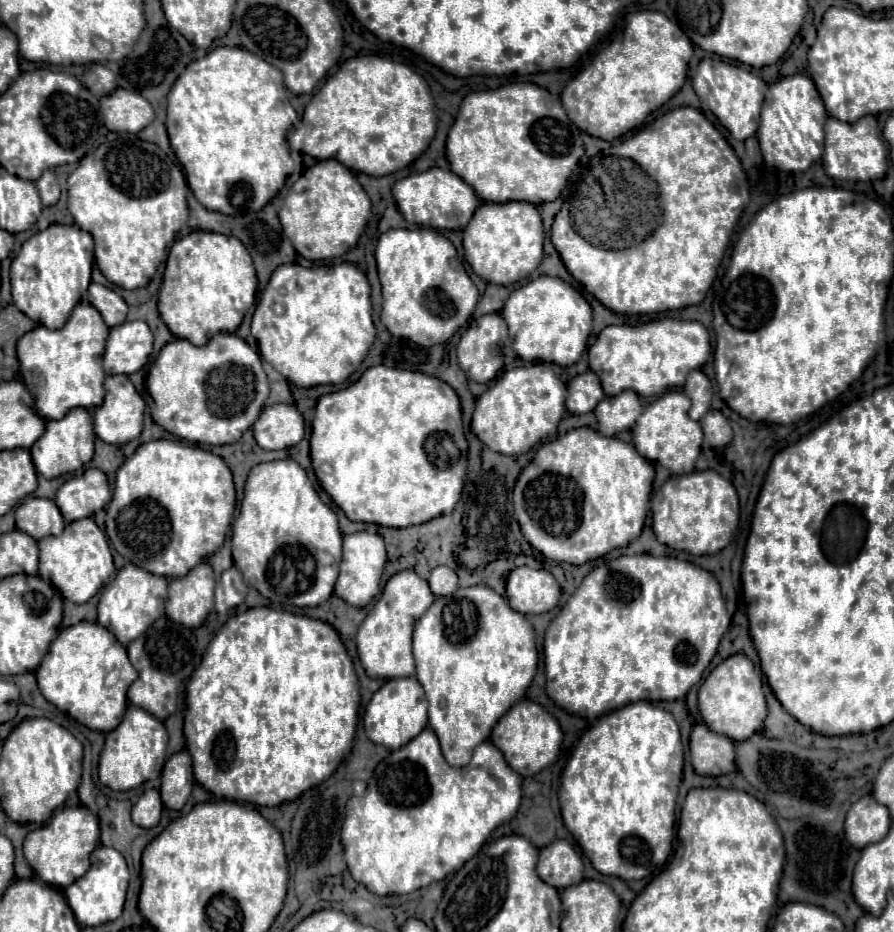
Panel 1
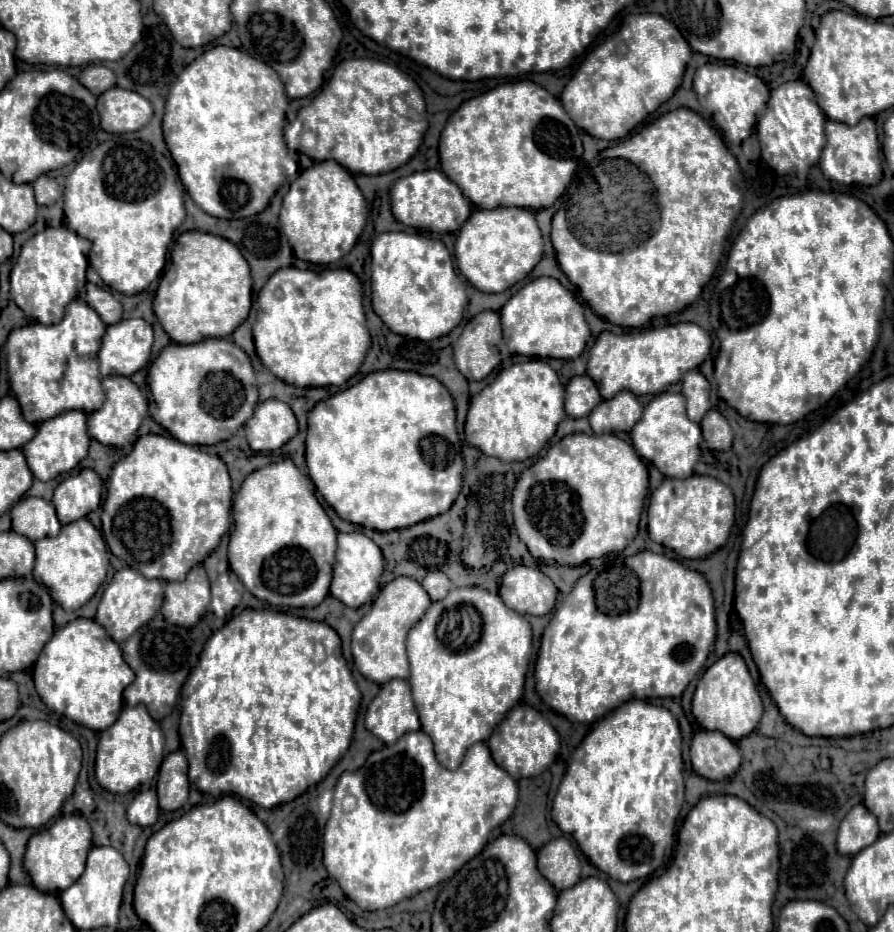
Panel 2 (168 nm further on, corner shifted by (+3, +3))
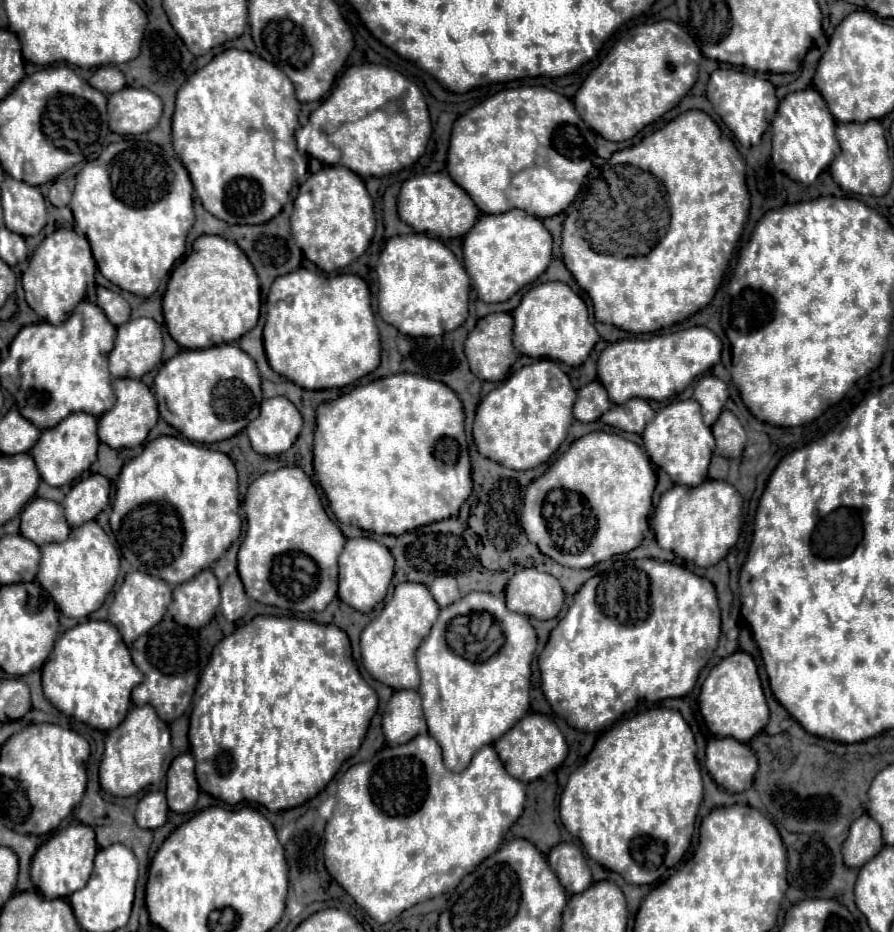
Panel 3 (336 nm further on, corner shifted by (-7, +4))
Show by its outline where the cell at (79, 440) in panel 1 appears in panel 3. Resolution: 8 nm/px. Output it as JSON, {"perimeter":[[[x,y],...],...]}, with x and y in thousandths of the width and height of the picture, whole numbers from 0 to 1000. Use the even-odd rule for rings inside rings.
{"perimeter":[[[79,443],[62,456],[59,460],[46,462],[46,469],[41,477],[35,482],[35,490],[39,492],[39,499],[48,512],[59,523],[68,523],[86,514],[106,492],[109,492],[109,480],[111,480],[111,469],[109,469],[109,447],[100,443]]]}

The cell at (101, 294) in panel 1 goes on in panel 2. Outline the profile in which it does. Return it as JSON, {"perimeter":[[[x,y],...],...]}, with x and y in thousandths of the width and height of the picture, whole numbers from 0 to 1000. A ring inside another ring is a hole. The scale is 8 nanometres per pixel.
{"perimeter":[[[97,305],[97,326],[111,337],[117,348],[129,348],[135,343],[135,324],[129,322],[124,313],[106,305]]]}

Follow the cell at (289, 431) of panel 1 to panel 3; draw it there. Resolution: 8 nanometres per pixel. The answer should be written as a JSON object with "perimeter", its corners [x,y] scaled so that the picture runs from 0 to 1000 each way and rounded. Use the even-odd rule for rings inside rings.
{"perimeter":[[[303,426],[292,432],[292,443],[276,456],[281,480],[292,488],[314,488],[334,469],[339,447],[321,426]]]}

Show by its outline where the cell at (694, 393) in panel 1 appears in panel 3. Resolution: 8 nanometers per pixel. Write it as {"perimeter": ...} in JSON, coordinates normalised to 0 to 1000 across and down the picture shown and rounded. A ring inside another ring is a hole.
{"perimeter":[[[786,402],[777,411],[775,426],[784,435],[784,445],[786,445],[789,456],[795,458],[802,452],[813,426],[815,426],[815,422],[813,422],[813,413],[804,405]]]}

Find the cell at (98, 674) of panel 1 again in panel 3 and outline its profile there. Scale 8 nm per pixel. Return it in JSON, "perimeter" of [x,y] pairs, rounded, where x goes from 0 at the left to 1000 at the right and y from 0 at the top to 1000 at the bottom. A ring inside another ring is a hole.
{"perimeter":[[[95,666],[75,675],[48,714],[48,744],[59,759],[111,784],[129,782],[147,756],[147,739],[160,731],[131,673],[122,666]]]}

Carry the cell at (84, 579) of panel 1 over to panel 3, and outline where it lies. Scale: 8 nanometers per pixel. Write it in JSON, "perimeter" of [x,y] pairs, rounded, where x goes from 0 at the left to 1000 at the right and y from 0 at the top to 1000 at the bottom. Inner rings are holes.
{"perimeter":[[[97,559],[95,563],[79,568],[77,576],[68,583],[53,583],[46,587],[46,604],[41,623],[55,634],[64,651],[75,662],[97,662],[109,656],[122,634],[126,632],[133,615],[133,591],[124,583],[122,574],[109,563],[109,559]]]}

